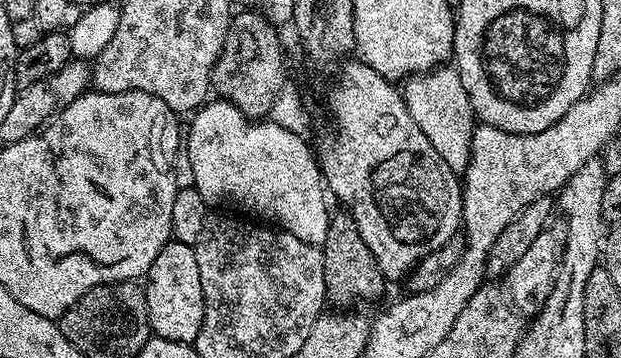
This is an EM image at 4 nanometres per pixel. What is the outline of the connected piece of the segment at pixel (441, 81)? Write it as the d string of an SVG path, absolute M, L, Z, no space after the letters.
M440 65L430 71L416 72L412 76L408 76L402 84L401 94L406 101L406 109L413 121L416 121L417 127L429 138L430 144L437 153L444 158L445 163L449 165L456 174L462 174L471 158L471 137L477 126L477 116L469 101L468 93L461 82L458 71L451 65Z

